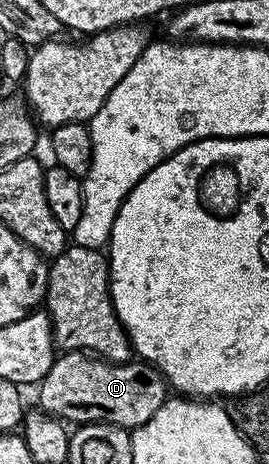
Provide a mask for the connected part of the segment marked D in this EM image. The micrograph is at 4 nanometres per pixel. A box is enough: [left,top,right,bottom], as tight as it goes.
[37,351,169,429]

